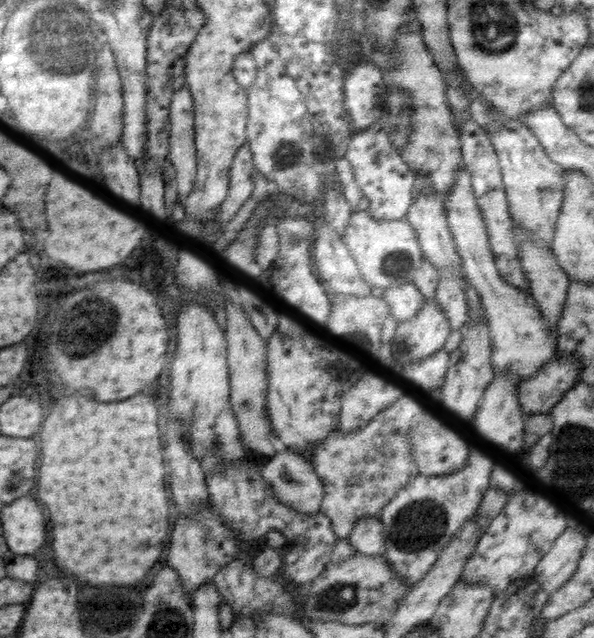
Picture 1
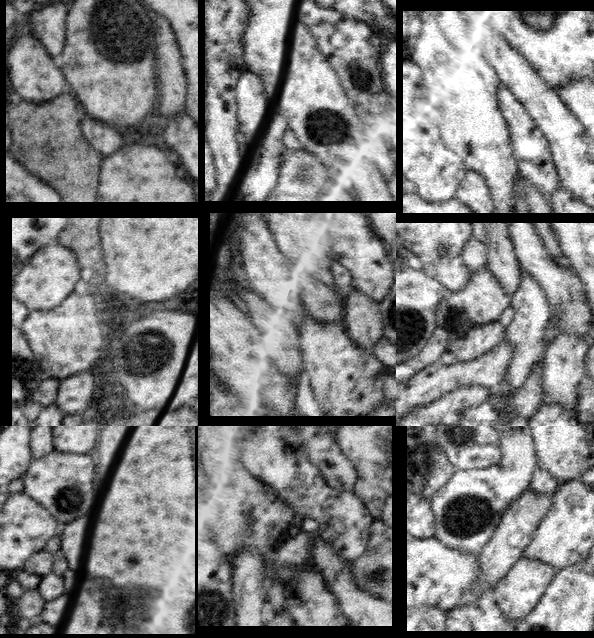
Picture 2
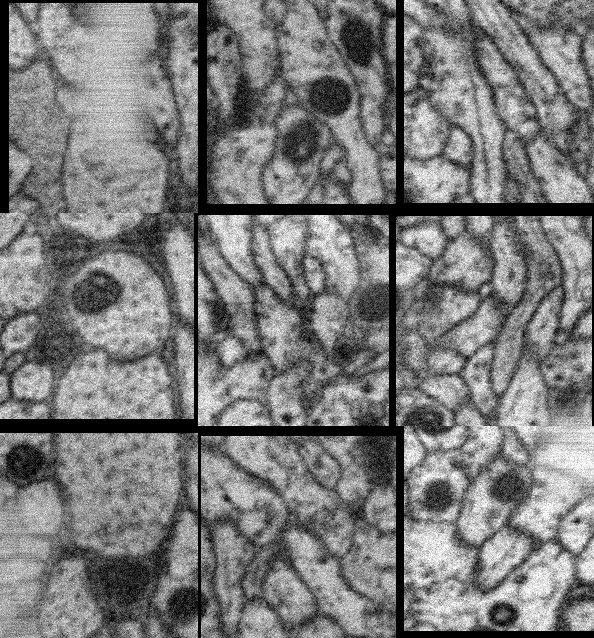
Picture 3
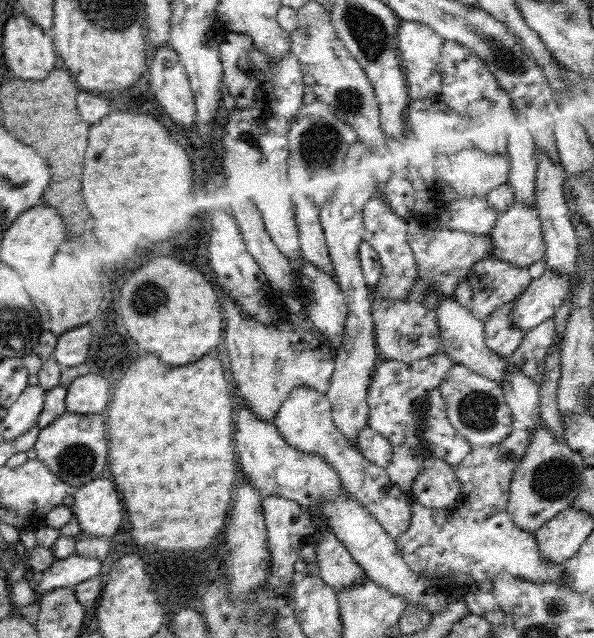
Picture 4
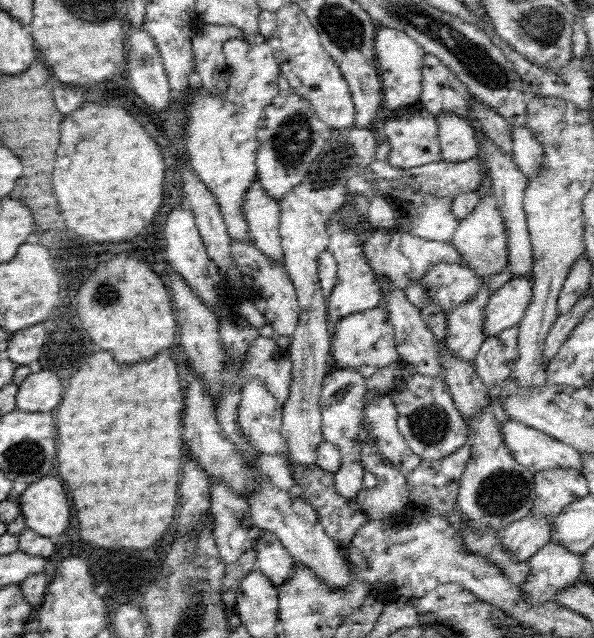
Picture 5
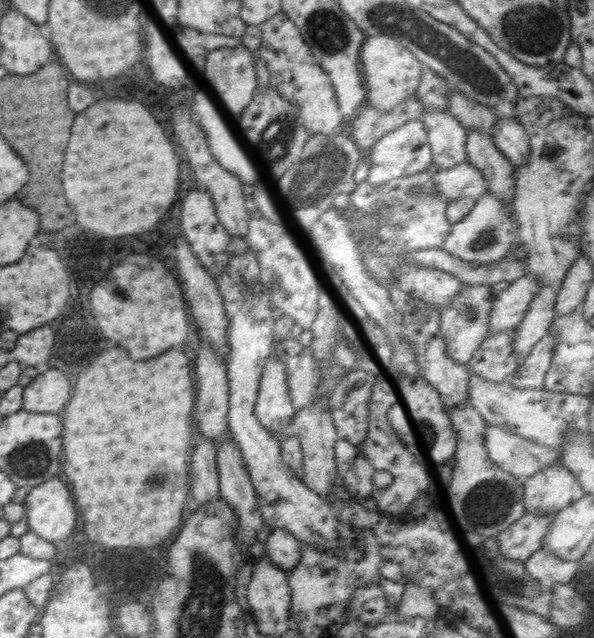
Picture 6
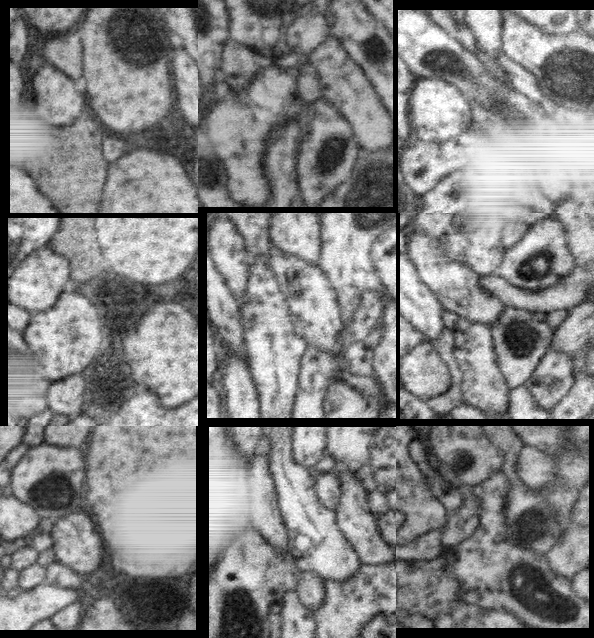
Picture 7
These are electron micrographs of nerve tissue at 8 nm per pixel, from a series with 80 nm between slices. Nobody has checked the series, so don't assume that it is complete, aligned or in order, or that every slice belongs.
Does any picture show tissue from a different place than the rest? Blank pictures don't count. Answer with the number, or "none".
none

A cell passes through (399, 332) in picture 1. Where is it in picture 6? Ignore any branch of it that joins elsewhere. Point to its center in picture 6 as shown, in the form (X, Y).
(489, 232)

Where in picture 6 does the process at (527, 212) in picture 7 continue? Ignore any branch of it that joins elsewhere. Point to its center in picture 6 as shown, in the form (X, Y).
(461, 181)

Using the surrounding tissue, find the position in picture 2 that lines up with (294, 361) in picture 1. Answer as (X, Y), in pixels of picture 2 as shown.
(332, 355)

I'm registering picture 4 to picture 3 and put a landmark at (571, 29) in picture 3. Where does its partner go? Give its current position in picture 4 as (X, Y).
(586, 26)

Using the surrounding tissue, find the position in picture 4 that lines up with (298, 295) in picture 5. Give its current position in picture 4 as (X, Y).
(343, 288)

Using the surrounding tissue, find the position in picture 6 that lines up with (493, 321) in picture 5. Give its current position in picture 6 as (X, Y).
(482, 330)

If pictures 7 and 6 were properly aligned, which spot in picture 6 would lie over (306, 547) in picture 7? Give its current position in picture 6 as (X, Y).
(276, 500)

